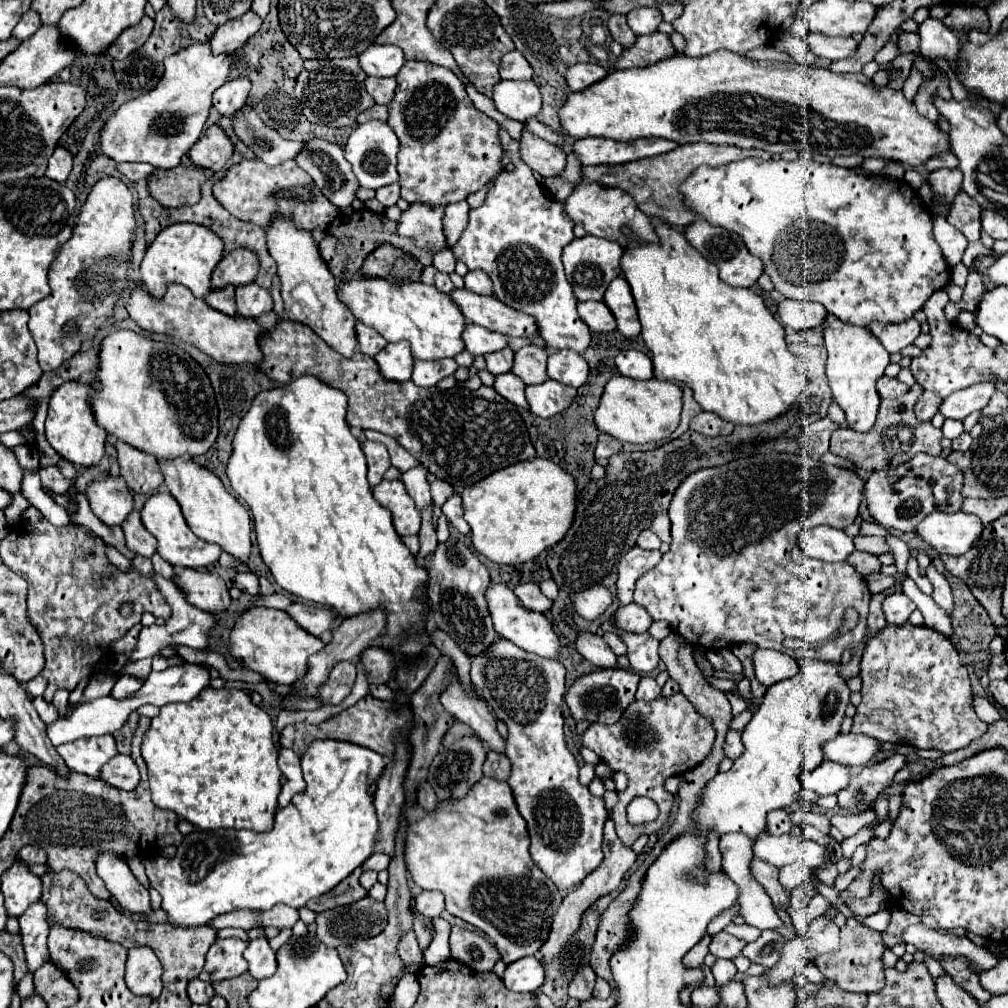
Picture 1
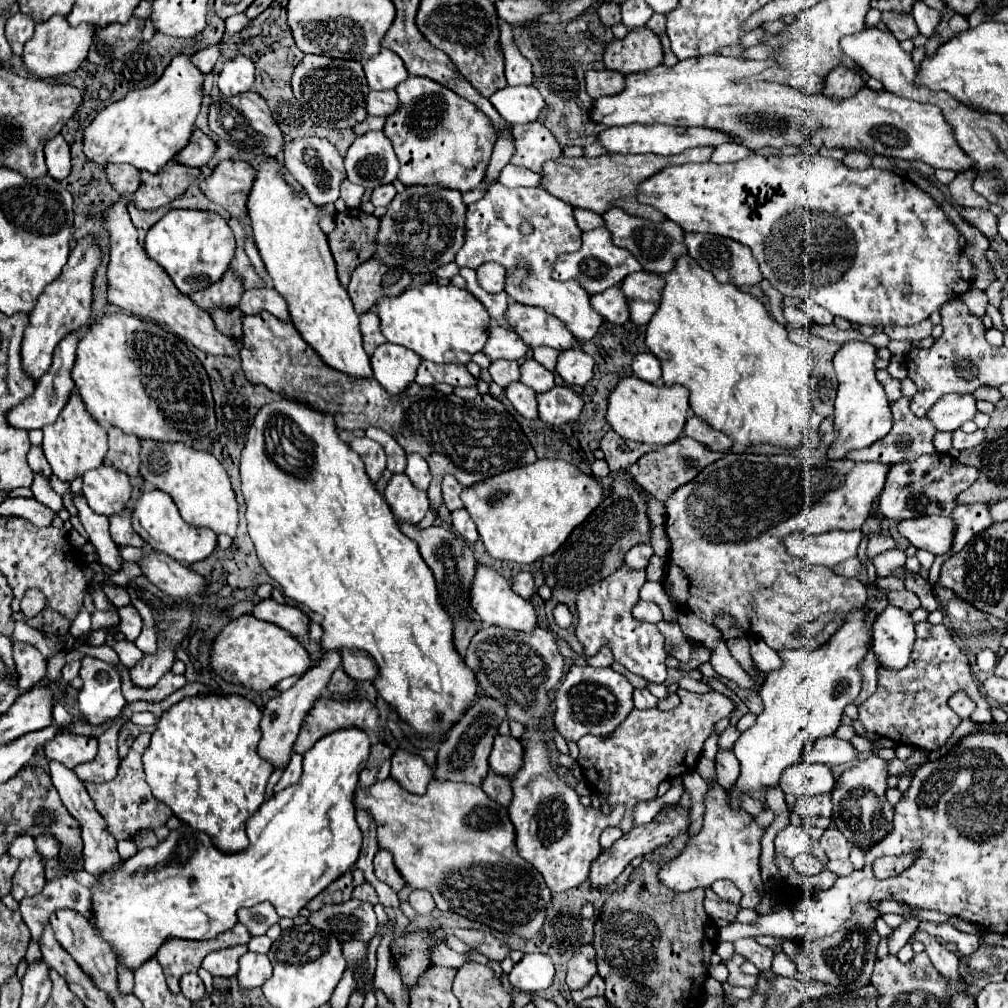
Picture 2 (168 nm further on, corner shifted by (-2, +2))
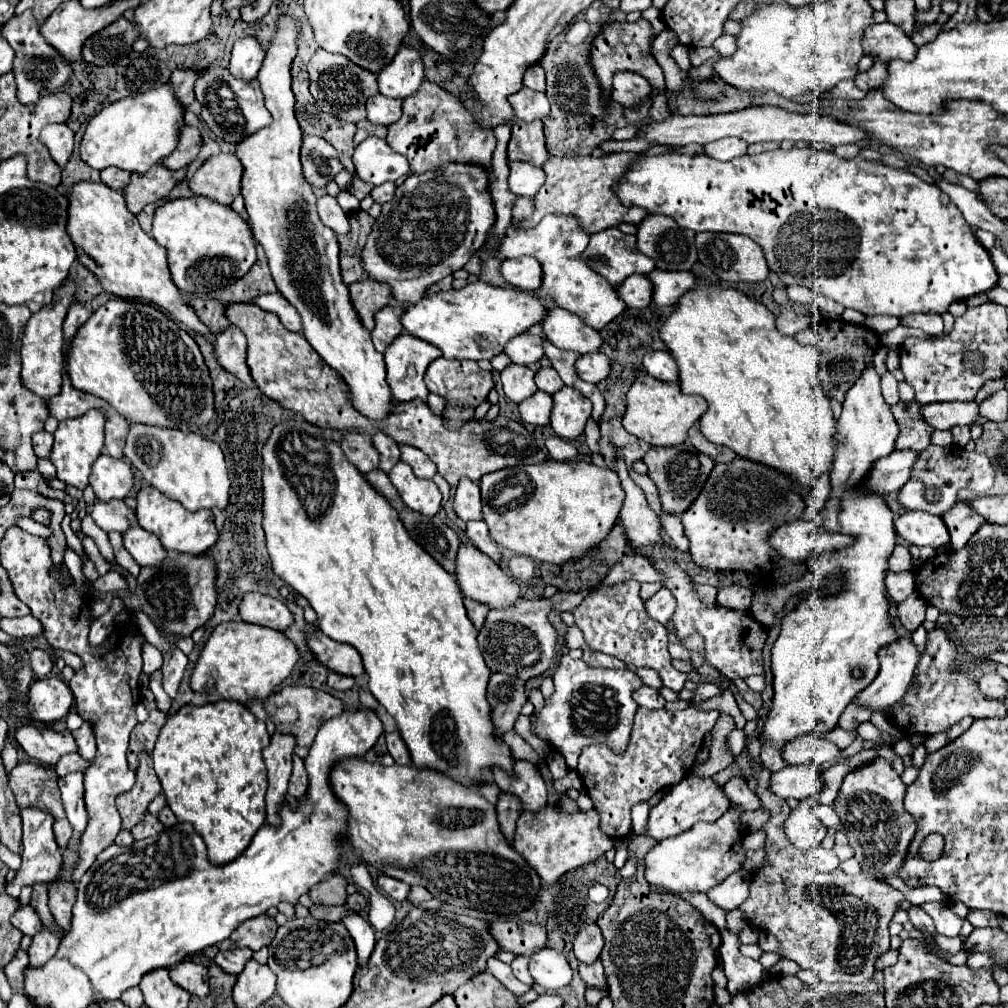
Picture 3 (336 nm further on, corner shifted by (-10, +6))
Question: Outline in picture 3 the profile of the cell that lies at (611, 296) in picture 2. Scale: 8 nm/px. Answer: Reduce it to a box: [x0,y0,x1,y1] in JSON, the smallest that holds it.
[617,276,653,308]

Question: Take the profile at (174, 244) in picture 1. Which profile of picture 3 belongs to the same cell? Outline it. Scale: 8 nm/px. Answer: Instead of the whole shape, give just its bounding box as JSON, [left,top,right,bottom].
[153,196,257,294]

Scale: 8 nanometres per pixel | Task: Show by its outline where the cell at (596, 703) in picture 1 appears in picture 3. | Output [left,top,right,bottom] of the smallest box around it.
[531,656,643,770]

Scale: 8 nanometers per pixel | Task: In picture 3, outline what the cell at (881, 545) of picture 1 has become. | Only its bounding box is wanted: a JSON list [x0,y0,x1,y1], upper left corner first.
[887,572,915,604]

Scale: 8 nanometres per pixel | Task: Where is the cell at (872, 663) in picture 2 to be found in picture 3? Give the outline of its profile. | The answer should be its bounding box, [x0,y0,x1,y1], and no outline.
[839,704,871,730]

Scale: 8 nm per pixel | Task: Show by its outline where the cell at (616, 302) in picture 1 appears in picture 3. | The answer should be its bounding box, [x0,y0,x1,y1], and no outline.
[649,270,697,306]

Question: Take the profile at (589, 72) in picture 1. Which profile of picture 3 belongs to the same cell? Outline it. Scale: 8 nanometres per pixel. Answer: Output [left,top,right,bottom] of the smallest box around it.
[611,72,653,108]

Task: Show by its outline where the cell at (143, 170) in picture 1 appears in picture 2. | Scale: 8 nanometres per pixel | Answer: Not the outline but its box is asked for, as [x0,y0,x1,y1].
[107,164,141,194]

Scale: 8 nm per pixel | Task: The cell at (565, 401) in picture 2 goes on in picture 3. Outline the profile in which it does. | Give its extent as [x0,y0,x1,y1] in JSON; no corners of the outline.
[551,386,591,440]

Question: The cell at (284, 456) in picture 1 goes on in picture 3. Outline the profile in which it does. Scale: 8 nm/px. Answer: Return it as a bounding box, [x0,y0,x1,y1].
[263,416,513,786]

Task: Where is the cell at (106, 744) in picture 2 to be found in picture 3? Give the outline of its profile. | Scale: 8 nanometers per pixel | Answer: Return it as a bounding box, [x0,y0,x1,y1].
[55,752,91,776]

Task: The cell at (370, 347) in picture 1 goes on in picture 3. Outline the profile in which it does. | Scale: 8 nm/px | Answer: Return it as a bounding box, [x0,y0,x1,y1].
[371,306,405,352]

